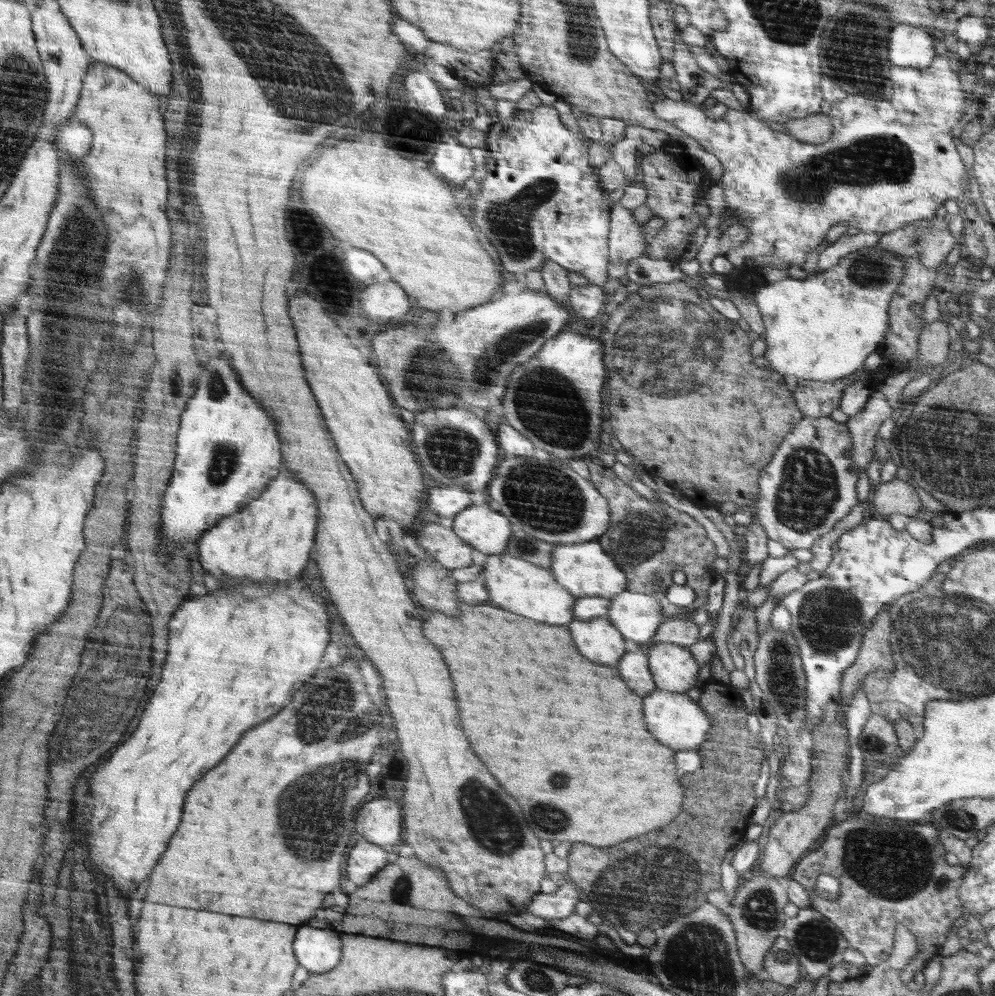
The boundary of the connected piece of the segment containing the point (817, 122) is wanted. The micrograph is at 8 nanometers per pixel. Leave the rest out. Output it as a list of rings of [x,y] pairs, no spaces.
[[[822,113],[806,119],[792,120],[785,125],[786,134],[812,144],[826,143],[832,131],[830,118]]]

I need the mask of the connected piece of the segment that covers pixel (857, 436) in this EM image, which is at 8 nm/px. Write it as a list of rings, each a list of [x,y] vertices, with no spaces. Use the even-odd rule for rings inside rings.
[[[877,390],[868,397],[864,408],[847,420],[846,425],[852,437],[852,451],[848,454],[856,465],[857,472],[866,470],[873,461],[875,455],[871,450],[874,449],[878,428],[891,414],[892,408],[886,396]]]

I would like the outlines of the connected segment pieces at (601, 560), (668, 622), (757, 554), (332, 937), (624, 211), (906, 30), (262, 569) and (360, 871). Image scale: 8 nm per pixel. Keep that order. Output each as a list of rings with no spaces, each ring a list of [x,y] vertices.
[[[598,542],[558,544],[552,554],[550,569],[556,580],[577,599],[586,596],[602,596],[611,600],[627,590],[627,573],[600,548]]]
[[[666,618],[656,635],[641,646],[646,645],[649,648],[654,643],[673,642],[689,647],[699,640],[698,636],[700,636],[700,626],[696,625],[692,618]]]
[[[756,500],[752,501],[744,512],[752,519],[752,522],[748,526],[748,533],[745,534],[743,553],[744,563],[742,570],[743,574],[747,574],[747,572],[753,568],[755,563],[764,562],[764,560],[769,557],[769,554],[767,550],[768,536],[758,521]]]
[[[308,924],[308,926],[302,926],[300,928],[300,936],[296,936],[296,956],[300,956],[302,966],[309,972],[332,970],[336,964],[340,963],[342,948],[340,933],[335,930],[314,928]]]
[[[614,204],[611,225],[611,260],[609,277],[620,279],[626,276],[628,262],[632,258],[646,257],[646,246],[650,238],[644,235],[644,224],[638,223],[632,210]]]
[[[902,23],[891,26],[892,42],[888,56],[891,64],[912,67],[919,70],[928,68],[935,59],[934,38],[924,29]]]
[[[276,476],[272,484],[264,490],[262,496],[252,500],[248,508],[244,508],[240,514],[226,516],[215,528],[206,531],[199,540],[196,548],[200,550],[202,565],[206,572],[214,574],[223,583],[234,580],[242,580],[244,576],[256,582],[266,580],[294,580],[308,568],[308,560],[312,560],[310,552],[312,546],[316,546],[316,524],[318,524],[318,504],[314,500],[314,494],[298,480],[298,478],[282,478]]]
[[[360,840],[360,844],[352,848],[352,856],[348,856],[348,878],[354,884],[362,886],[370,882],[372,876],[386,866],[386,860],[388,858],[385,850],[371,842]]]

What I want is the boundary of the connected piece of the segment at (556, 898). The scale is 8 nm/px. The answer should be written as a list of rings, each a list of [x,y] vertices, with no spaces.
[[[566,880],[556,892],[534,896],[526,911],[530,914],[545,918],[566,918],[574,913],[574,906],[583,895],[581,890],[572,881]]]

